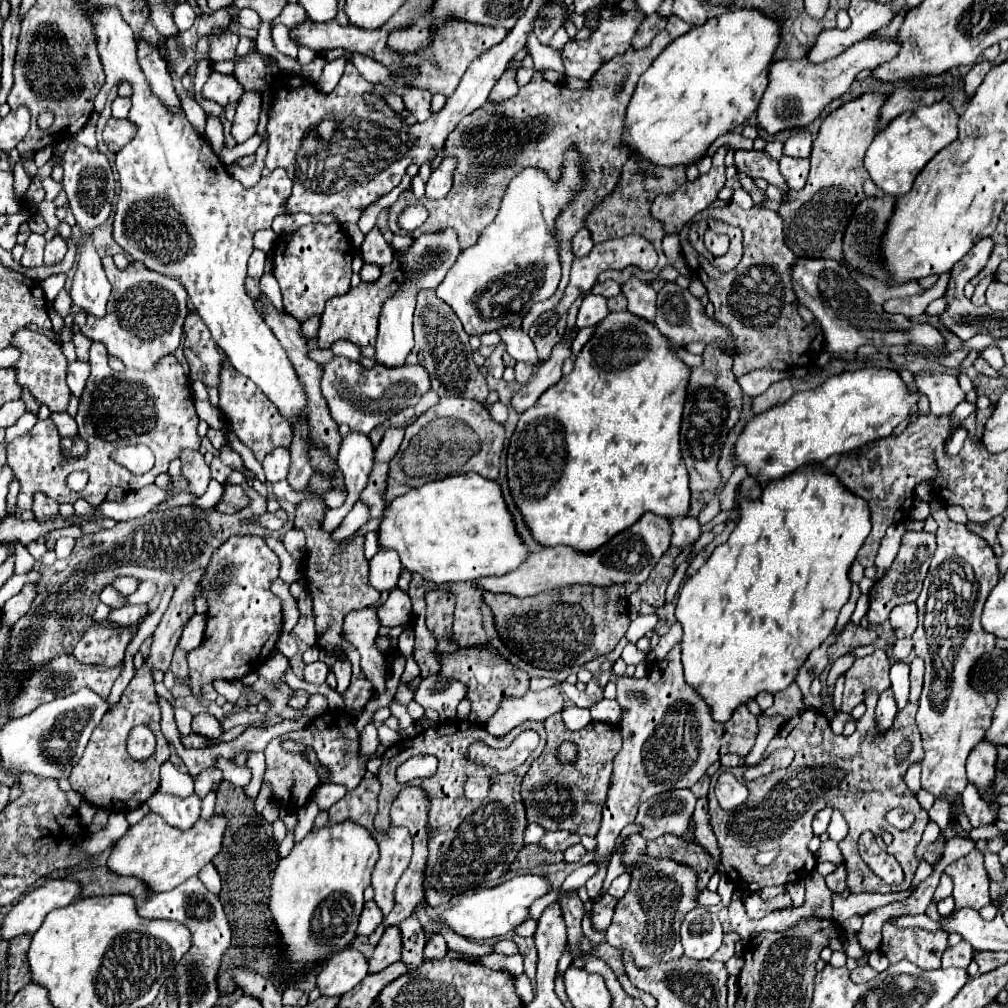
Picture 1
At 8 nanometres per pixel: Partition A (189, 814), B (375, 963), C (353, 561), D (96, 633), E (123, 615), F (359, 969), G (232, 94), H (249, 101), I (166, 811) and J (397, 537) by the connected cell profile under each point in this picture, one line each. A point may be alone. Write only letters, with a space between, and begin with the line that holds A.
A I
B
C
D
E
F
G
H
J

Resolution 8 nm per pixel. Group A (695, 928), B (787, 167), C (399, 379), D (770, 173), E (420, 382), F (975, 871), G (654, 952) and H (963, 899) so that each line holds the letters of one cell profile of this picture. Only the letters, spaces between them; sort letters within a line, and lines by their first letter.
A
B
C E
D
F H
G

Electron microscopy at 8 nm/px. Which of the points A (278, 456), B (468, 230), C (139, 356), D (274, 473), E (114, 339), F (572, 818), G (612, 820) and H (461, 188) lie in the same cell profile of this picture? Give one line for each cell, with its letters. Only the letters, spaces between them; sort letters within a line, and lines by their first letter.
A D
B H
C E
F
G

